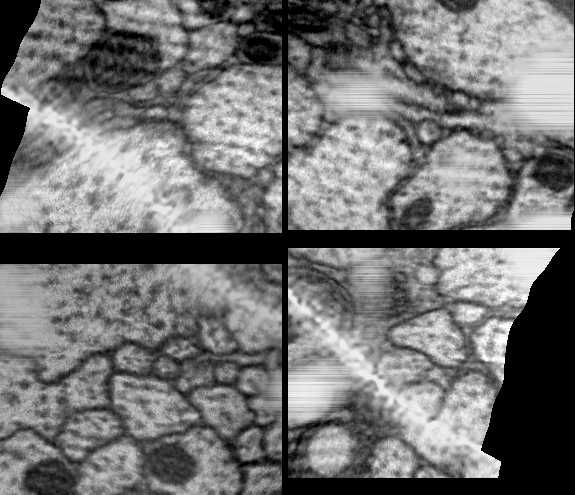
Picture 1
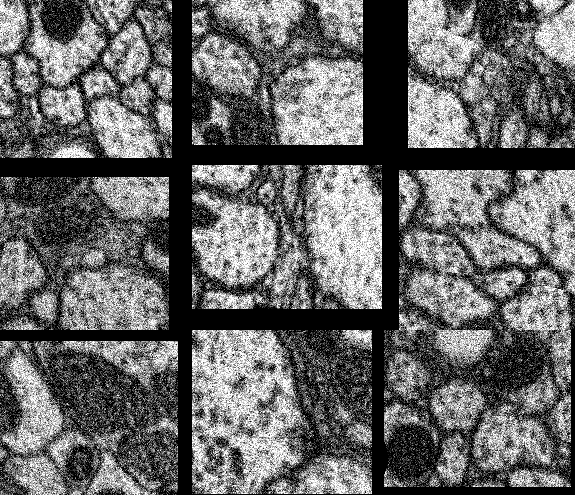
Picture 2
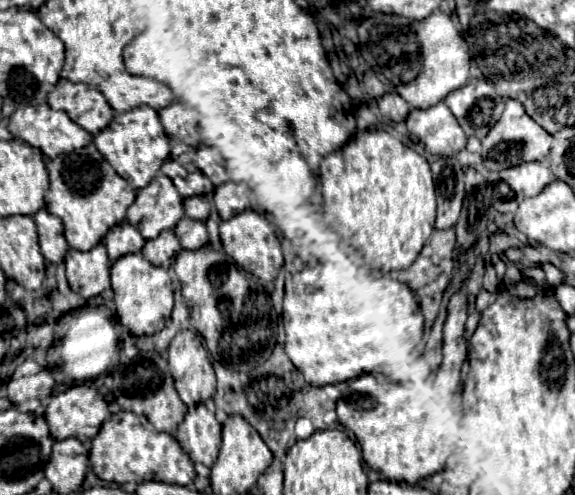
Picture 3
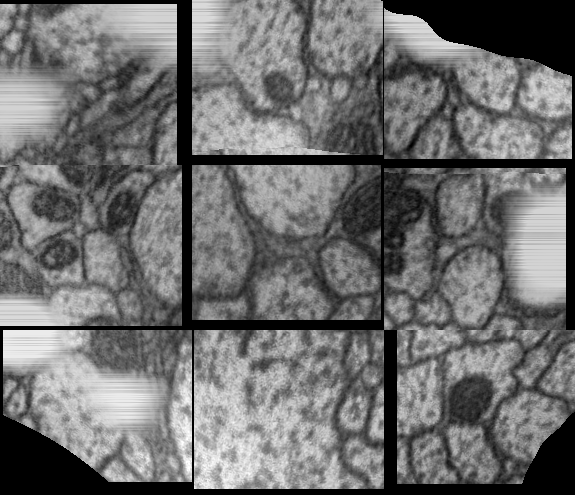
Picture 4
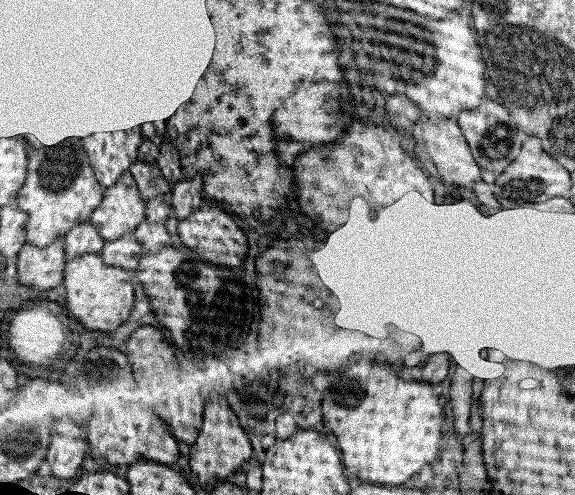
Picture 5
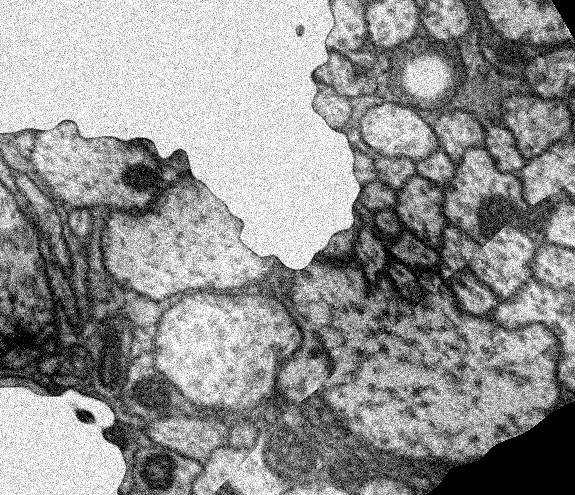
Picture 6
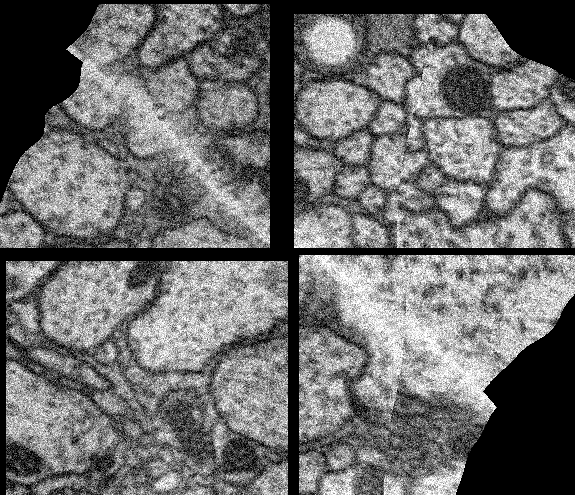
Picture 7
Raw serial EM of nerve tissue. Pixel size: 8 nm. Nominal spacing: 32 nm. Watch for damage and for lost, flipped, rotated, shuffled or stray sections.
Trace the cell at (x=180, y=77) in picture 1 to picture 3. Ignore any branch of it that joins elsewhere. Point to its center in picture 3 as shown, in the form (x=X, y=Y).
(x=393, y=107)

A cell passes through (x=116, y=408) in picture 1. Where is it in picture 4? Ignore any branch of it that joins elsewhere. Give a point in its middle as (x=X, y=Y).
(x=411, y=402)

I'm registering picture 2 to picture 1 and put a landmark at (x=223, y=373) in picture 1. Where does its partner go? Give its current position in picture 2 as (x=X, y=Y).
(x=161, y=51)

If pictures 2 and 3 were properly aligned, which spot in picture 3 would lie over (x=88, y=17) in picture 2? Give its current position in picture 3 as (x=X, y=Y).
(x=110, y=173)

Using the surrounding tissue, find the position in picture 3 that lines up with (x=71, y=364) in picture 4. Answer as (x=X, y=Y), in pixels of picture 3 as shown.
(x=425, y=1)

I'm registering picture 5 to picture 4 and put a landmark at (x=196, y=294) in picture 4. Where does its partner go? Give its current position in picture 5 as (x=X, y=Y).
(x=338, y=139)

